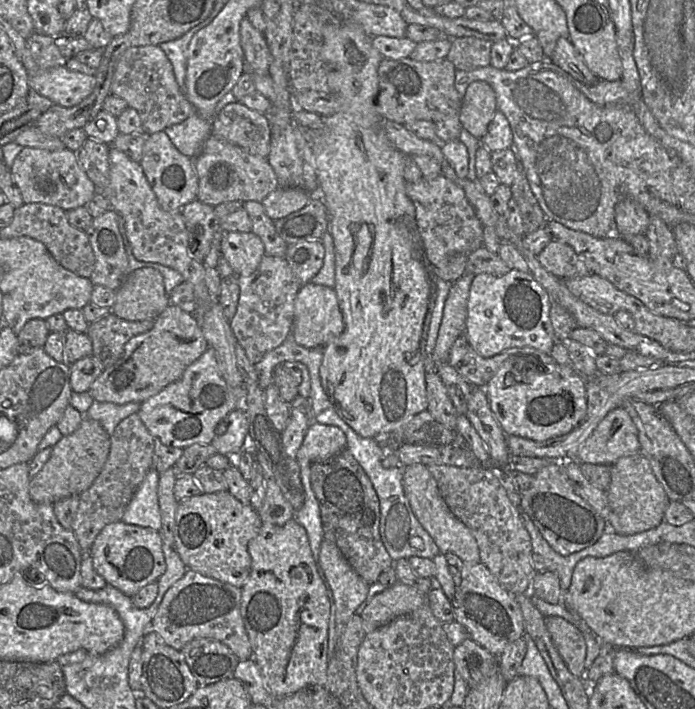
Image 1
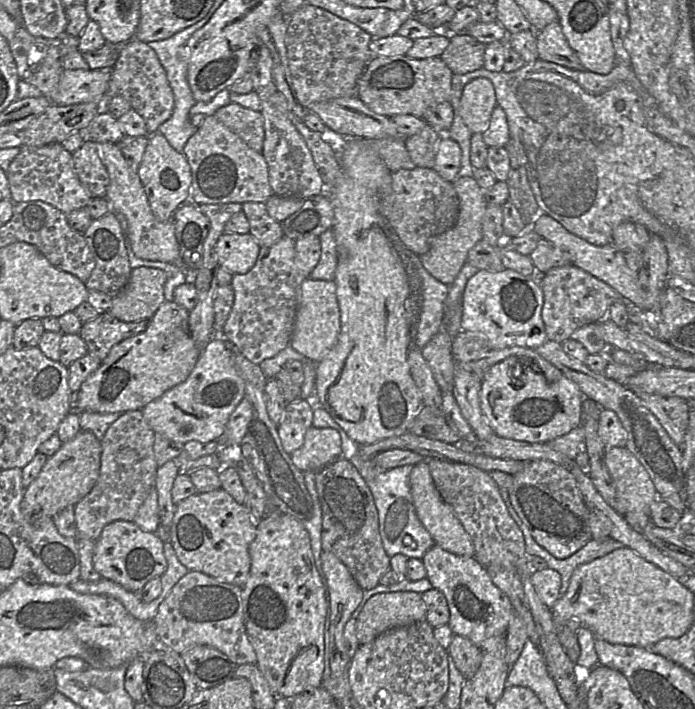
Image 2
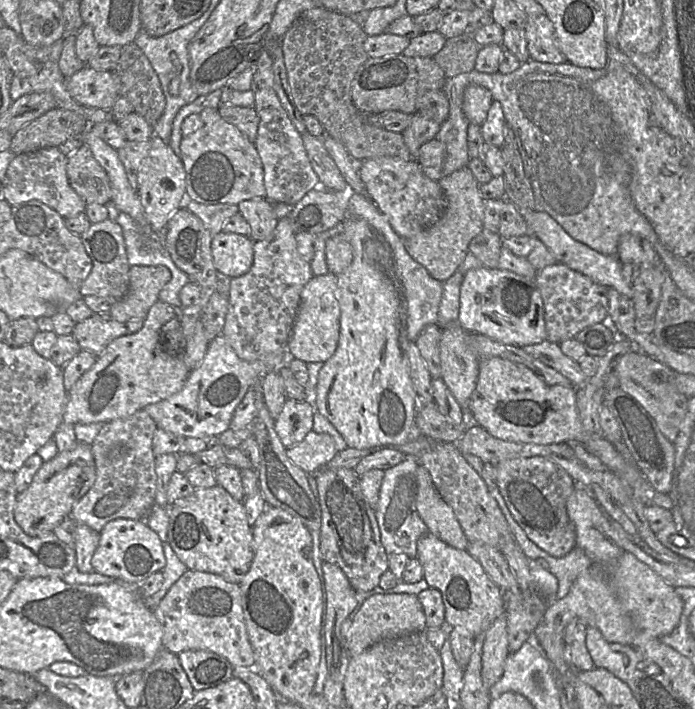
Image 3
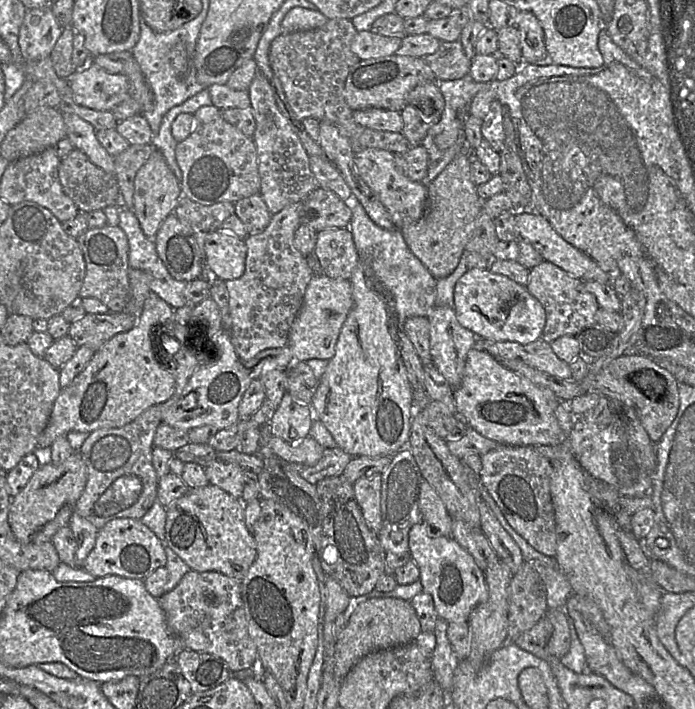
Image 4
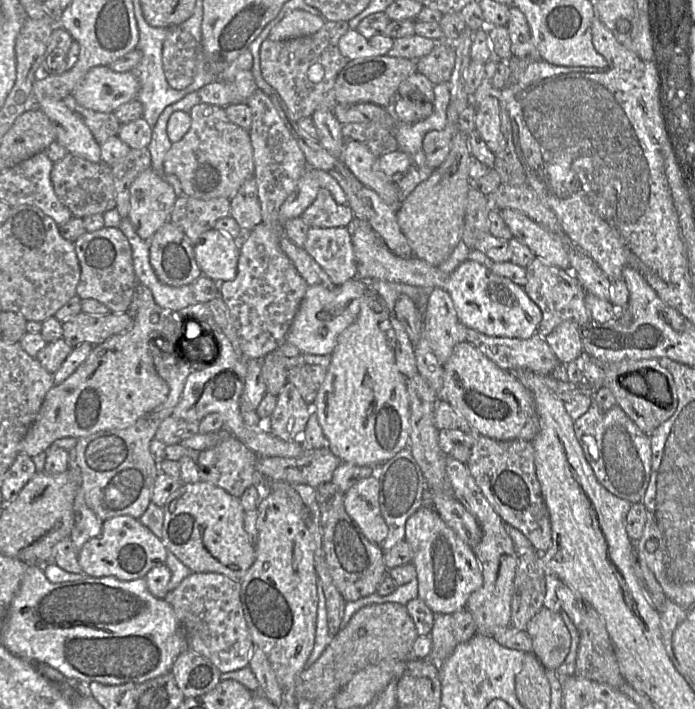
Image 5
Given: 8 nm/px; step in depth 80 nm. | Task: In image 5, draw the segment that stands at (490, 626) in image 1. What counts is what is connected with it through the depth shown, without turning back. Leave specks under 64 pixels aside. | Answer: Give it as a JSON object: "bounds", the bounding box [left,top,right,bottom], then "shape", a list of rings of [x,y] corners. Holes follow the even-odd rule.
{"bounds":[405,505,483,614],"shape":[[[424,505],[407,519],[405,540],[413,550],[418,598],[434,613],[453,614],[466,608],[469,596],[483,584],[483,575],[473,549],[444,522],[433,507]]]}

